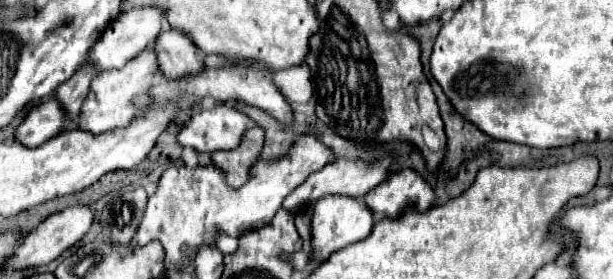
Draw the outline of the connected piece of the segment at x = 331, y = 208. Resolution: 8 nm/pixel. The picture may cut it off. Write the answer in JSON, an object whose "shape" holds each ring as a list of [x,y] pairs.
{"shape":[[[326,195],[318,199],[312,207],[312,261],[324,261],[330,253],[358,243],[372,233],[374,215],[362,201],[362,197],[348,195]]]}

